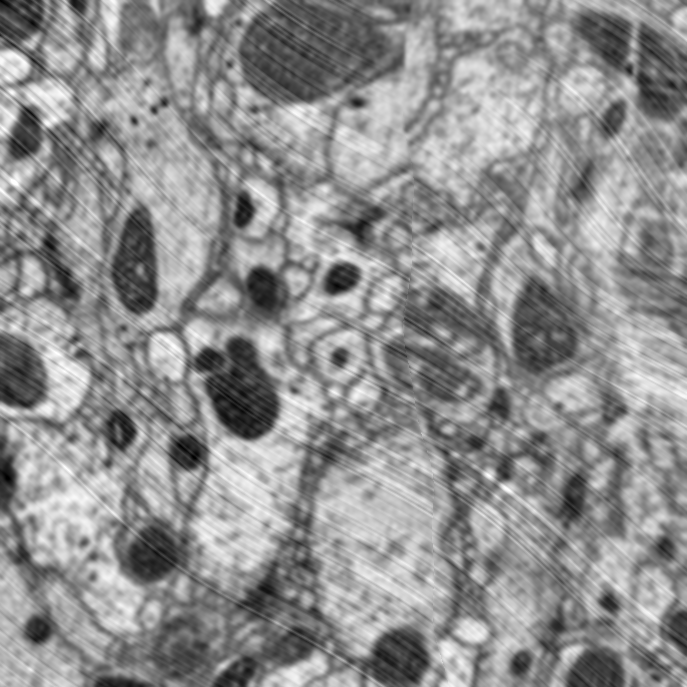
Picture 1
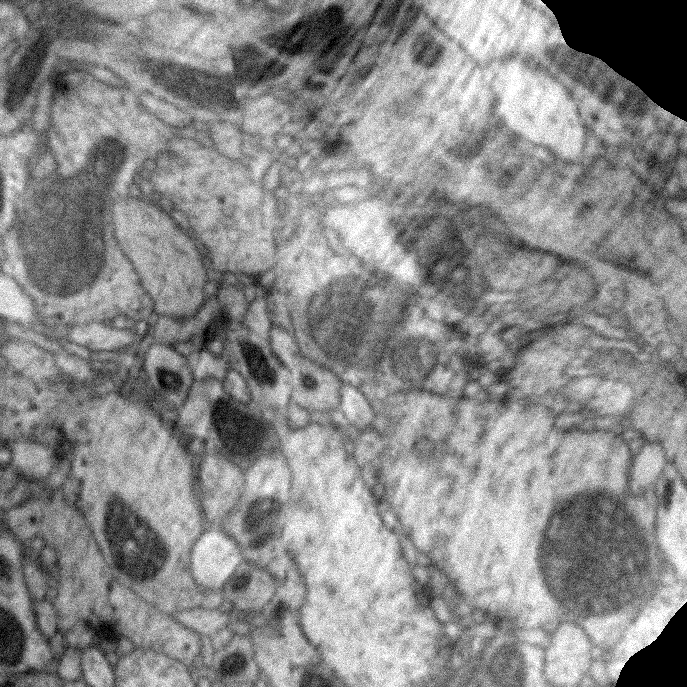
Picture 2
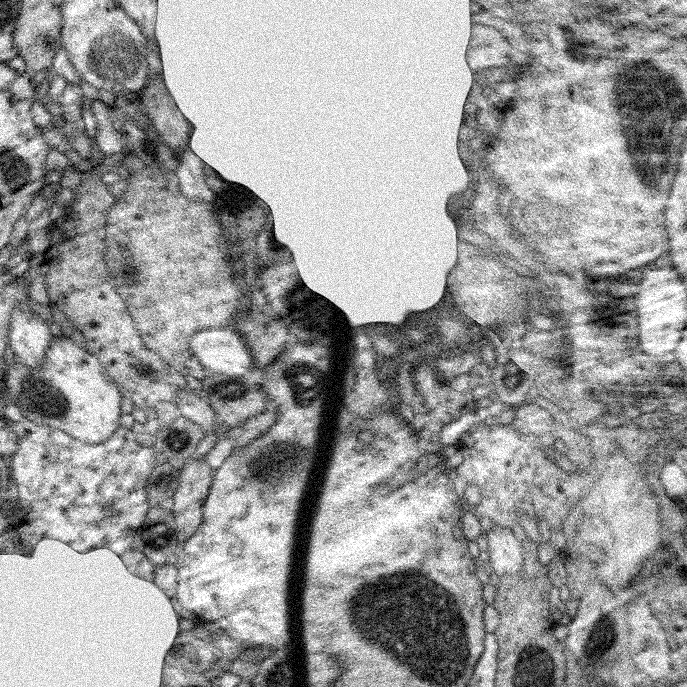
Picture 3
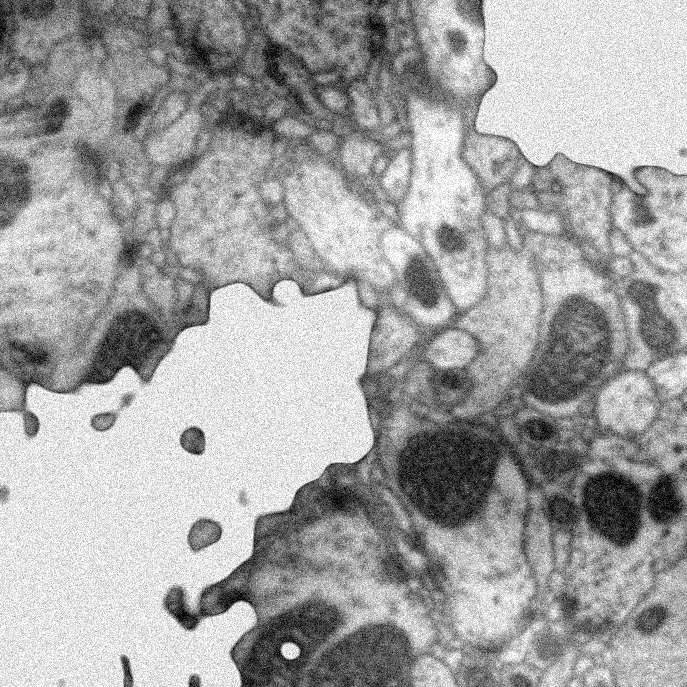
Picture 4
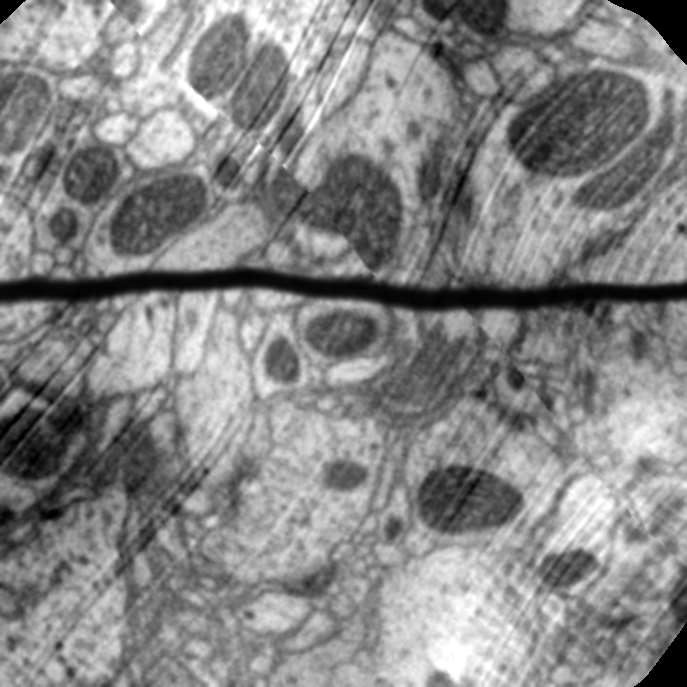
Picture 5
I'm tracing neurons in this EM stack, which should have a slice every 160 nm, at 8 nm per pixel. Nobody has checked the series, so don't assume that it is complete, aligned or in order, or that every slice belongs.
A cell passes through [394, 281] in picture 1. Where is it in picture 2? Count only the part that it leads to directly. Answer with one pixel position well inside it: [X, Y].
[283, 345]

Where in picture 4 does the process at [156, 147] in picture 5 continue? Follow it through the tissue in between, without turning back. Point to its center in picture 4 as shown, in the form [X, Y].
[627, 406]

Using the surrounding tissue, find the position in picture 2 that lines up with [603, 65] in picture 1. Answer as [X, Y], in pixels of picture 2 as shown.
[270, 85]

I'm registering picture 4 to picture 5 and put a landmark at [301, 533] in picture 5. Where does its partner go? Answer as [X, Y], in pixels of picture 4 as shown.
[214, 214]

